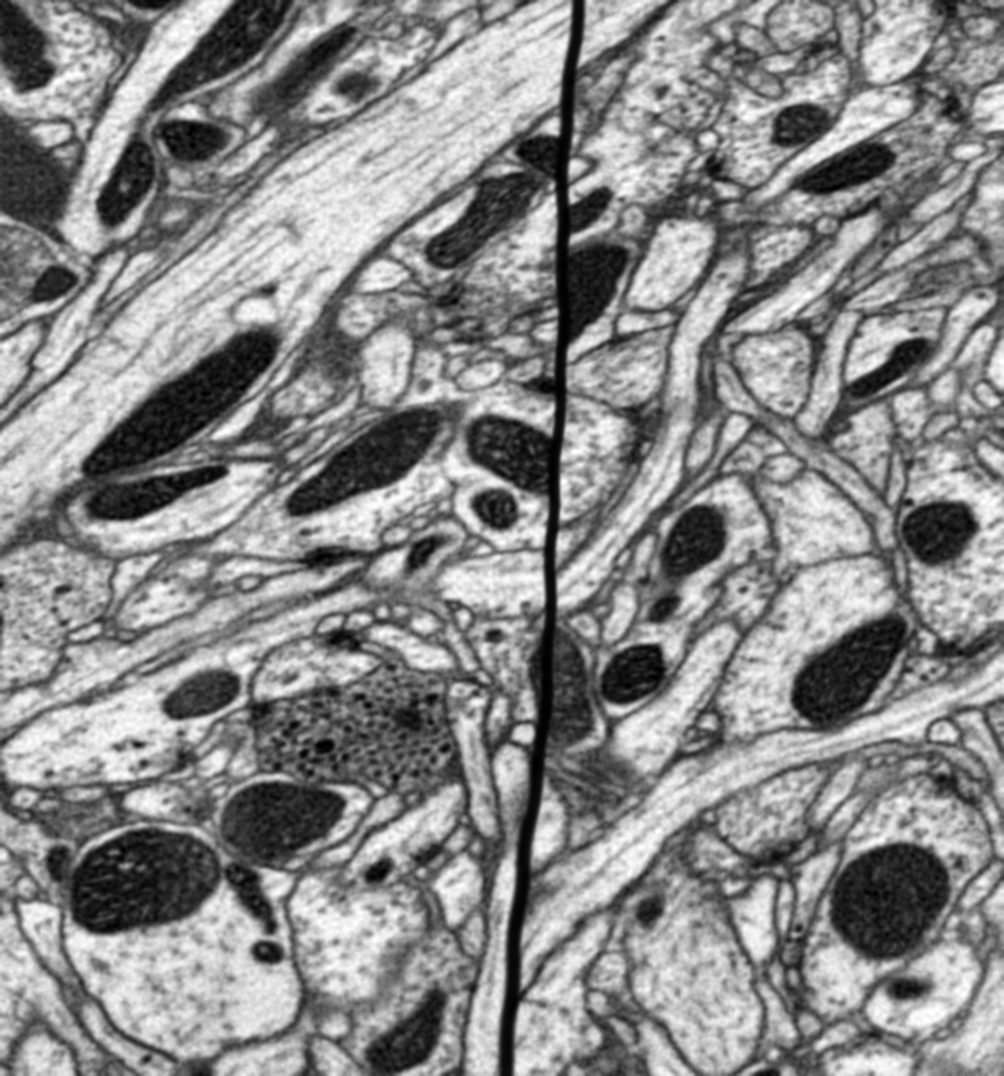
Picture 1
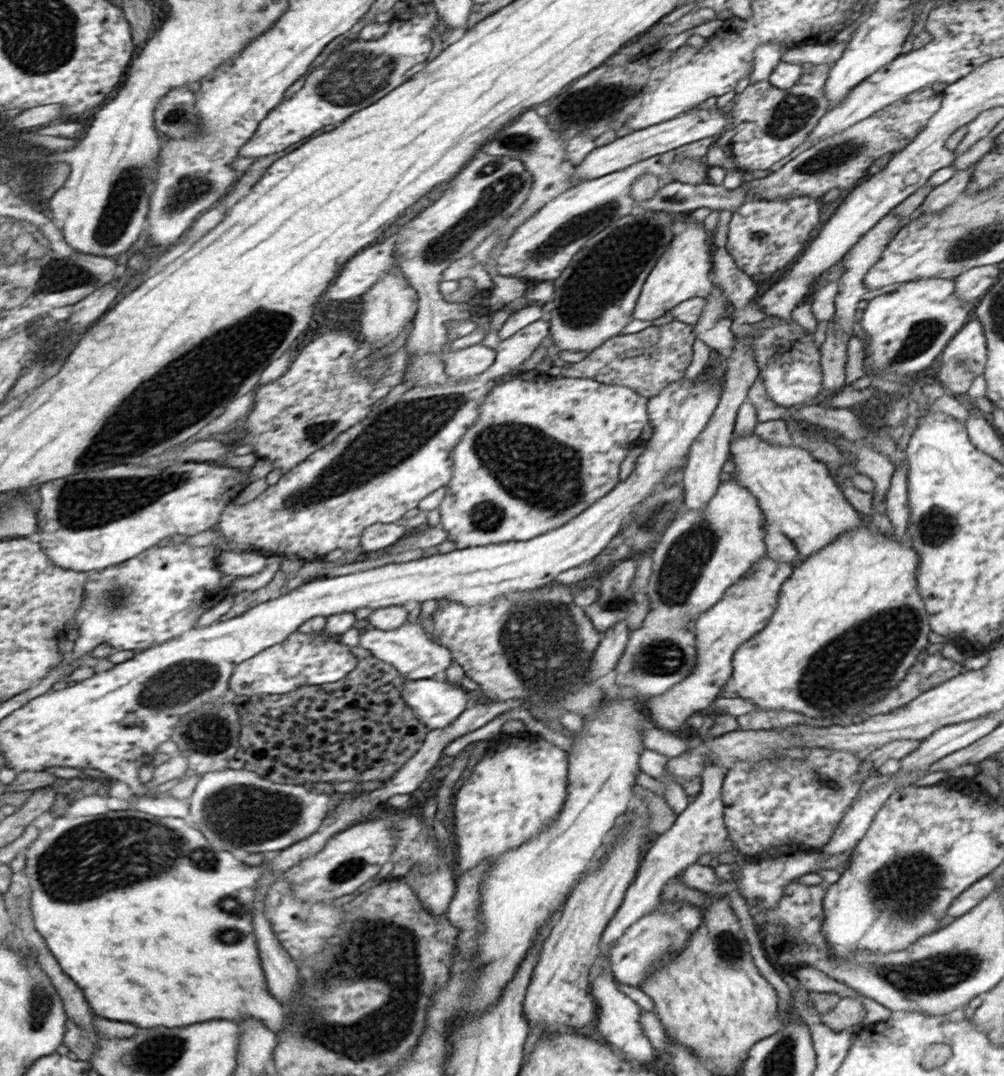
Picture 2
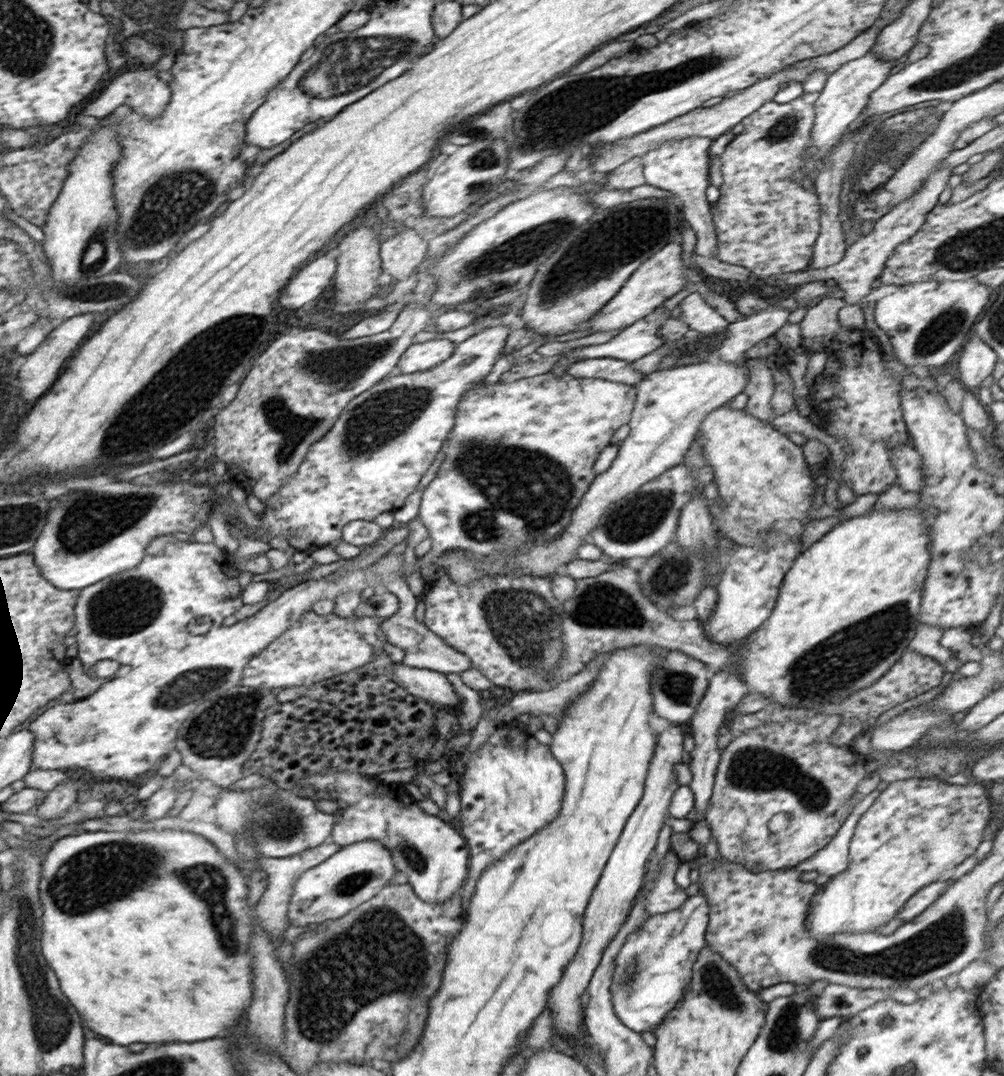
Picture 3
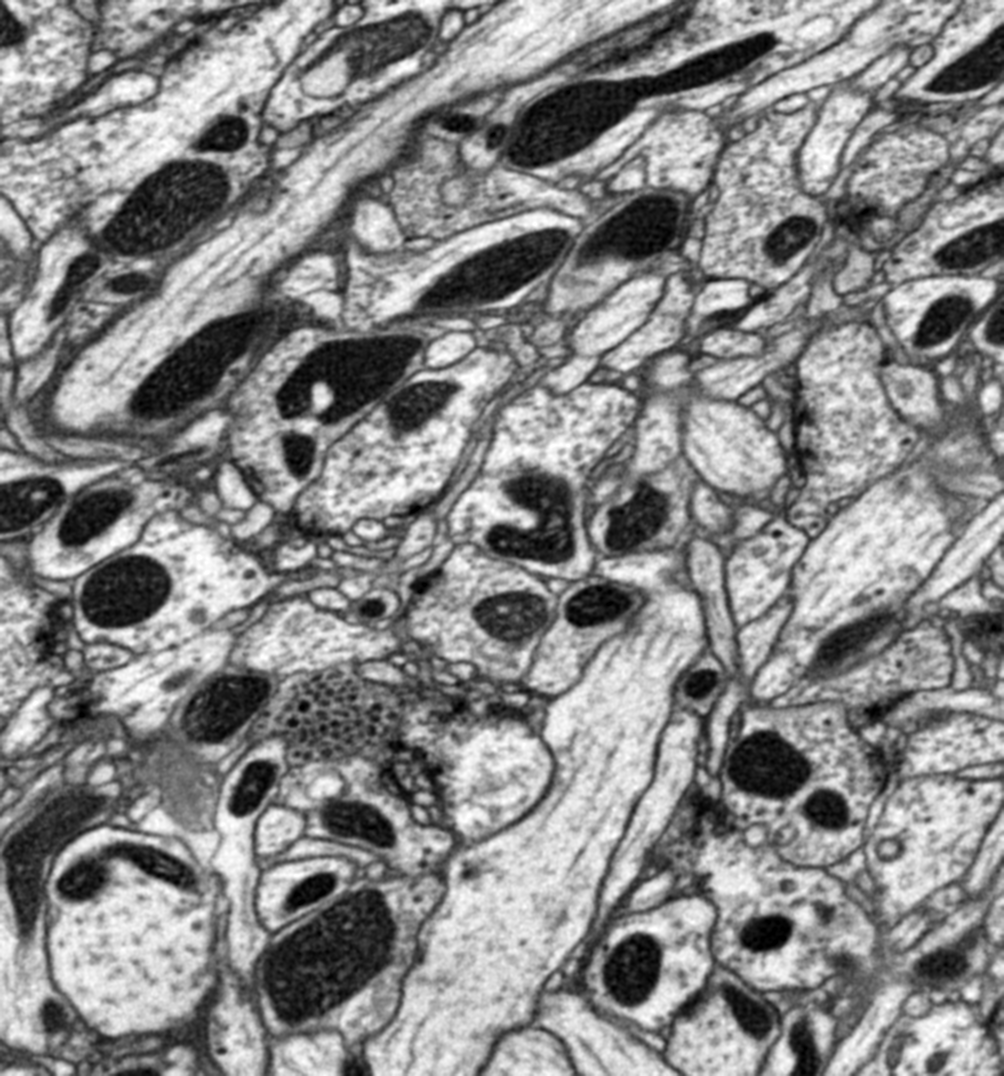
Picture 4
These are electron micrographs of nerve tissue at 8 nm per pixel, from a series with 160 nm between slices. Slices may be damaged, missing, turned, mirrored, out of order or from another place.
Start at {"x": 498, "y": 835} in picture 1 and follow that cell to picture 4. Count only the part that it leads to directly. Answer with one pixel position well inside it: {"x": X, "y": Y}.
{"x": 382, "y": 672}

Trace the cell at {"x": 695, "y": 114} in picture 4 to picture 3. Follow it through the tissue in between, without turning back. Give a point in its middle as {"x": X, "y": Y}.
{"x": 681, "y": 167}

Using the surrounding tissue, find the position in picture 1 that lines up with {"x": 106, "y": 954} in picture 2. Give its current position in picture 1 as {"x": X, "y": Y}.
{"x": 131, "y": 978}

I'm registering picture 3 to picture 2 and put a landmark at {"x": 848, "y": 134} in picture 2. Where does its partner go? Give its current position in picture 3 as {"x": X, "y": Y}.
{"x": 851, "y": 145}

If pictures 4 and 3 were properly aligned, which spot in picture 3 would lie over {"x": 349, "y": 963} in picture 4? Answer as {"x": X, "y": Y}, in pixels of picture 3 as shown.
{"x": 367, "y": 968}

